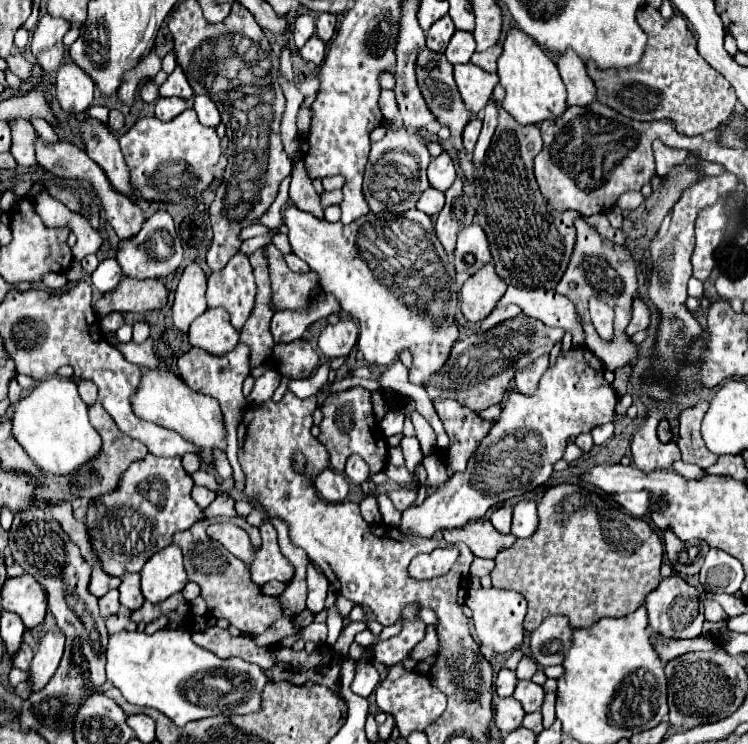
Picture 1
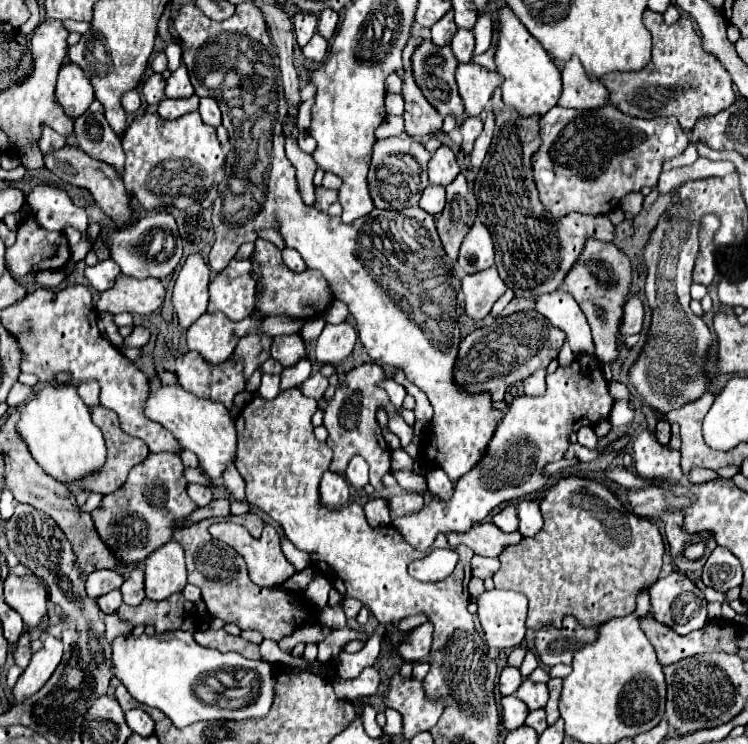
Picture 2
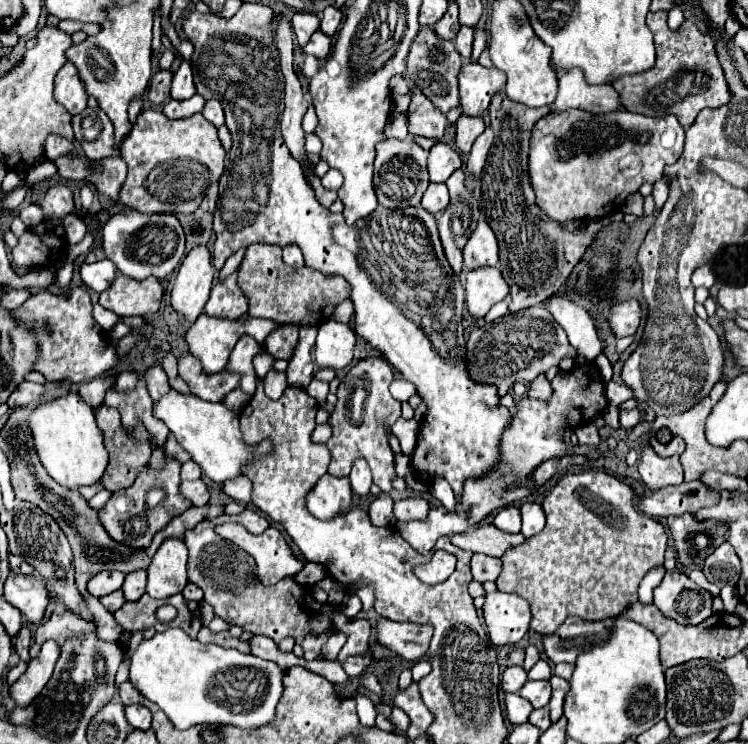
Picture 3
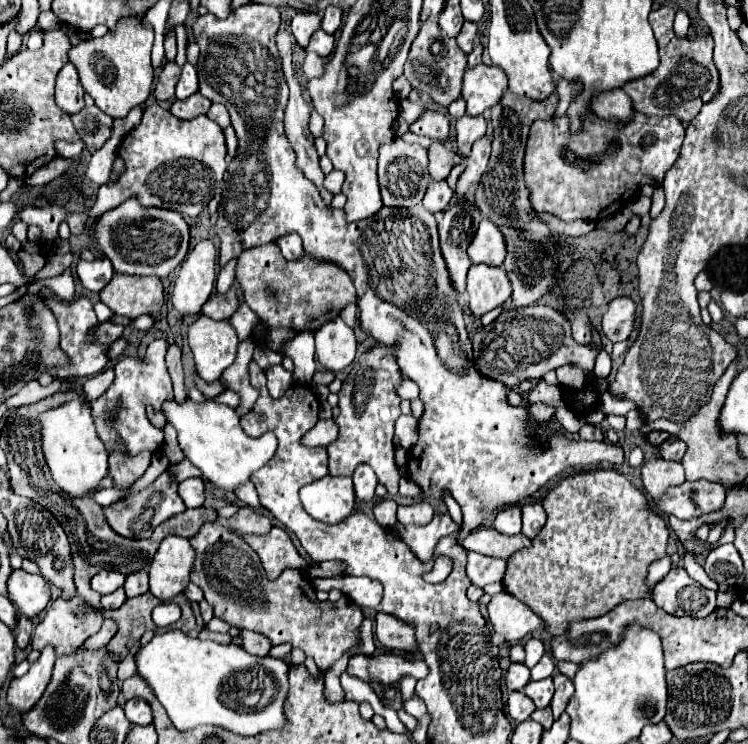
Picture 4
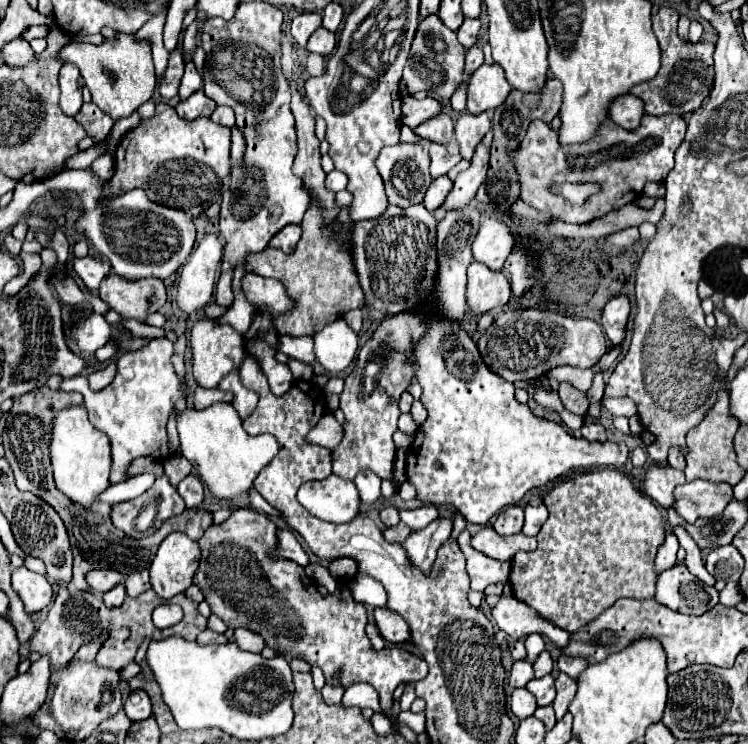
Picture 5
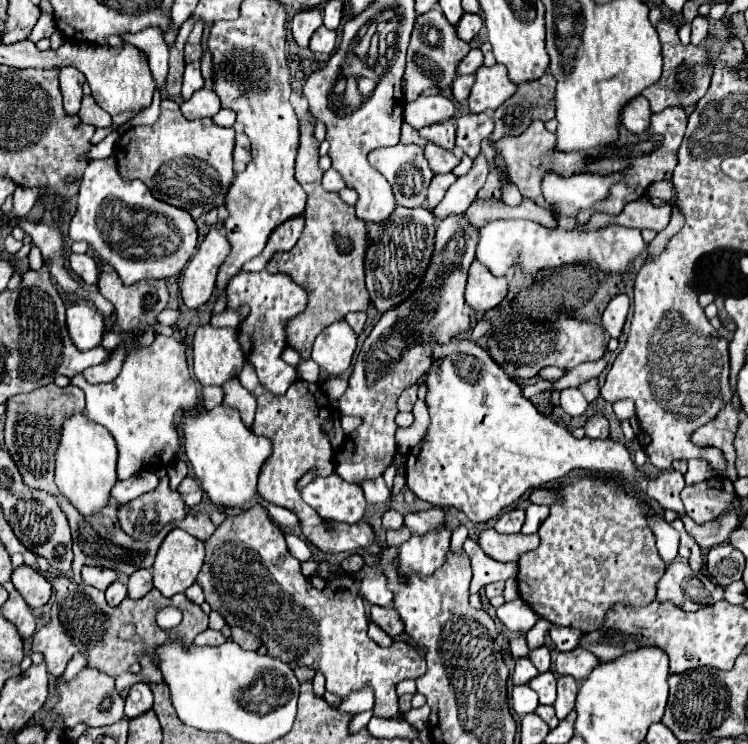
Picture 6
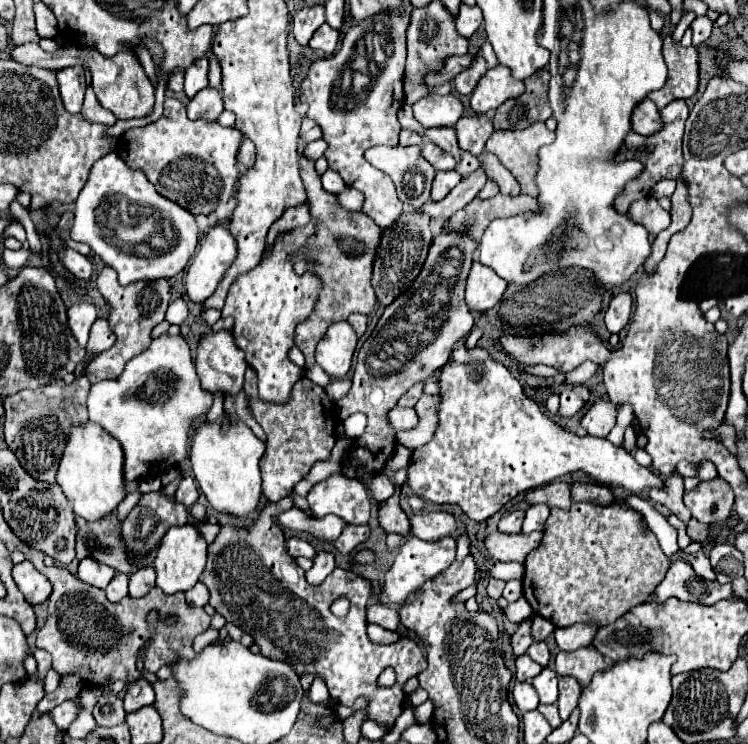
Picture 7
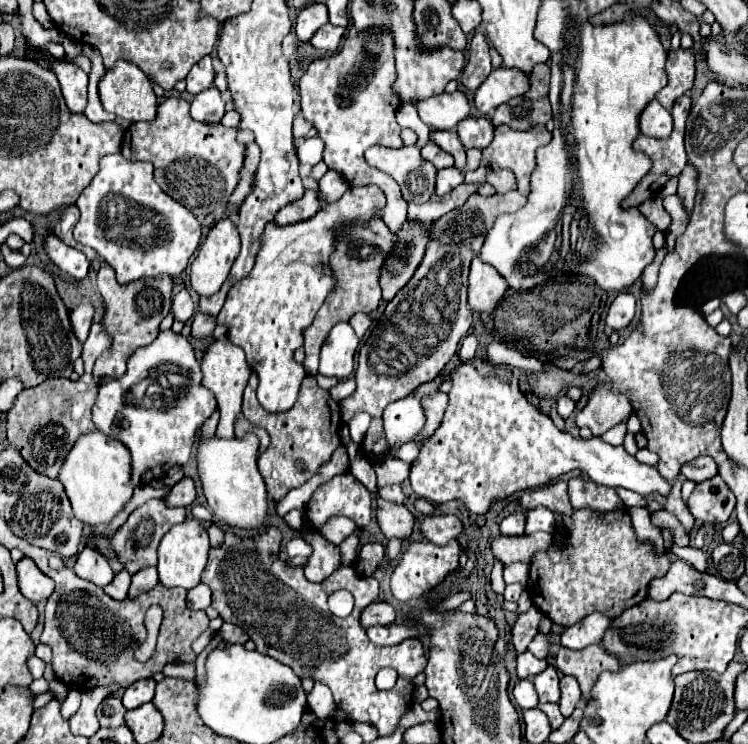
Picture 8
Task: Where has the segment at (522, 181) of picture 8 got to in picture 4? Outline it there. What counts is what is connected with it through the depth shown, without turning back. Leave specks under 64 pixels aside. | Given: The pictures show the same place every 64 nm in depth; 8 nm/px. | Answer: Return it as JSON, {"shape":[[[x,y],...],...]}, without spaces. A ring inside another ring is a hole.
{"shape":[[[636,112],[632,122],[622,126],[588,114],[584,120],[584,132],[578,136],[568,134],[566,116],[552,120],[536,120],[530,126],[526,156],[524,156],[524,180],[530,192],[530,204],[536,212],[550,212],[564,222],[572,222],[578,218],[600,222],[610,214],[618,212],[628,202],[628,198],[634,196],[634,192],[638,192],[644,184],[654,184],[654,186],[662,184],[664,174],[668,172],[668,168],[672,168],[672,164],[678,158],[684,137],[685,128],[680,120],[676,120],[676,116],[652,118]],[[632,156],[640,160],[640,170],[636,174],[630,174],[626,170],[626,162]]]}

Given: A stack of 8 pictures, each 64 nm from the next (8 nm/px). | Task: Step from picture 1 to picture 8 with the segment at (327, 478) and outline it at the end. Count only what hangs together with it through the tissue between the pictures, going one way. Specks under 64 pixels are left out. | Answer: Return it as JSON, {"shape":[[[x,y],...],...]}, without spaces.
{"shape":[[[344,472],[322,484],[304,510],[308,526],[314,530],[324,526],[332,516],[346,516],[356,520],[360,526],[368,526],[372,494],[350,472]]]}

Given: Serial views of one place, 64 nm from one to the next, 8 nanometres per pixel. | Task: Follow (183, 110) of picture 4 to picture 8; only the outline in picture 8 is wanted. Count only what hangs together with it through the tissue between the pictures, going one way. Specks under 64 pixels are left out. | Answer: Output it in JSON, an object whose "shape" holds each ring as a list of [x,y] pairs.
{"shape":[[[216,86],[200,92],[192,100],[190,116],[200,122],[220,122],[222,116],[226,114],[224,110],[224,100],[220,96],[220,90]]]}

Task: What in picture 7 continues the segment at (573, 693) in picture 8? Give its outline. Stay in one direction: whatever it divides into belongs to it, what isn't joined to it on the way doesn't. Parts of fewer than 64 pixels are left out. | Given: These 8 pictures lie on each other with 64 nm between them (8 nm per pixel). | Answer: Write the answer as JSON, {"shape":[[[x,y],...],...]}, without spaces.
{"shape":[[[562,676],[560,678],[560,698],[558,698],[556,704],[558,704],[562,720],[568,720],[568,716],[576,708],[578,700],[580,700],[580,692],[582,692],[582,688],[572,676]]]}

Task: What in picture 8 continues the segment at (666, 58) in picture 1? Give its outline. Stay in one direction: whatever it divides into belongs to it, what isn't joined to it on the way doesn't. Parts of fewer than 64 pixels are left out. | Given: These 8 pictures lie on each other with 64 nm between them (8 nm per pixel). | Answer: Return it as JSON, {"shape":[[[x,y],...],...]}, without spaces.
{"shape":[[[670,50],[666,60],[668,84],[656,94],[656,100],[664,108],[672,108],[676,98],[688,92],[694,84],[694,54],[692,50]]]}

